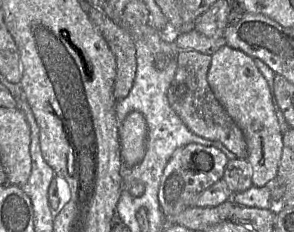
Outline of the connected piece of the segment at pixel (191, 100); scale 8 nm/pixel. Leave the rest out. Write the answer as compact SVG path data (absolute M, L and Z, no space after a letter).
M195 50L177 52L176 74L167 92L169 104L194 134L208 140L218 141L238 158L246 158L247 143L242 130L216 99L208 83L211 59L211 55Z

